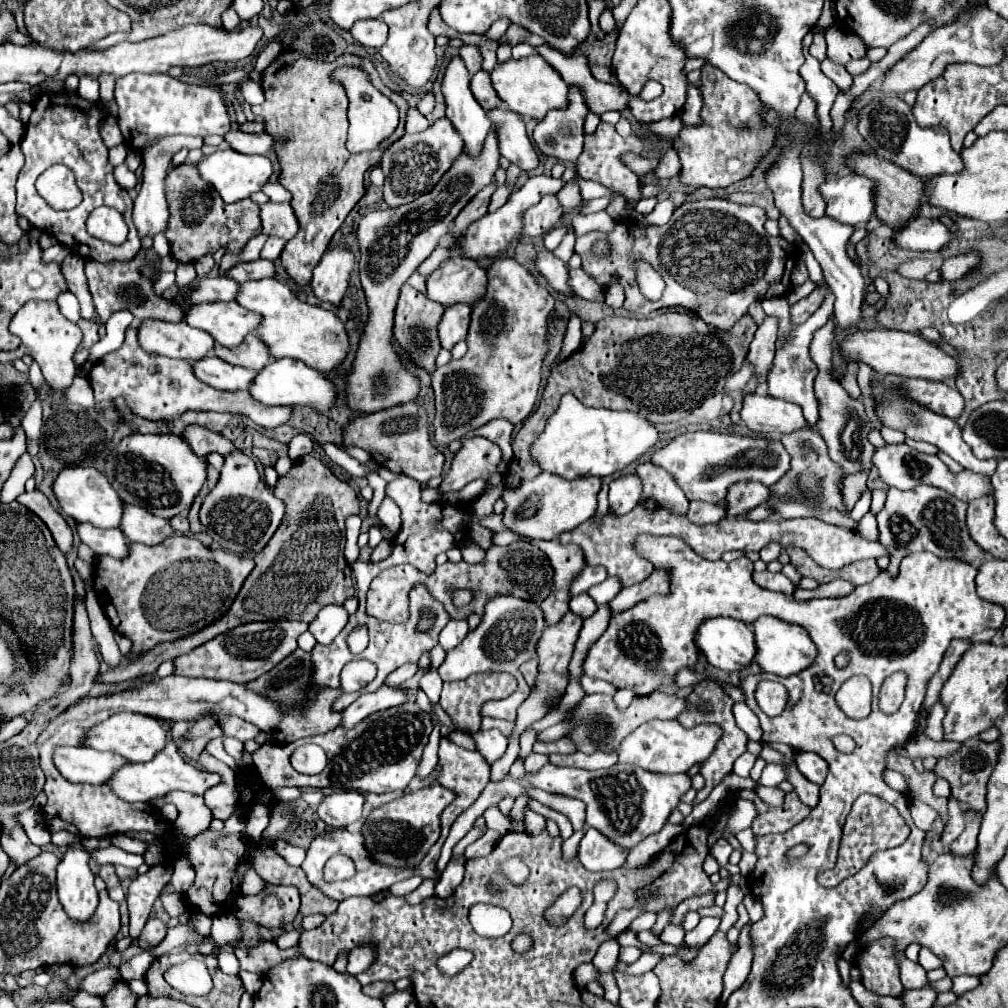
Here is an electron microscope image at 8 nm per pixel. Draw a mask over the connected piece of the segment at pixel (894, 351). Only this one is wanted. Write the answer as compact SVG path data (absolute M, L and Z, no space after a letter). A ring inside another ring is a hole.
M874 329L874 331L858 331L844 339L840 345L846 359L858 361L862 359L880 375L902 375L902 377L920 377L932 381L948 381L956 379L962 369L954 357L944 353L938 345L926 341L920 335L904 333L904 331L890 331L890 329Z

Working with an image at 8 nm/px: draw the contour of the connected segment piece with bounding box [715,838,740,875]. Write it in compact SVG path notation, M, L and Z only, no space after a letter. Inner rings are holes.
M720 838L715 843L715 858L719 865L725 868L731 875L740 874L738 865L729 863L731 851L733 851L733 847L726 839Z

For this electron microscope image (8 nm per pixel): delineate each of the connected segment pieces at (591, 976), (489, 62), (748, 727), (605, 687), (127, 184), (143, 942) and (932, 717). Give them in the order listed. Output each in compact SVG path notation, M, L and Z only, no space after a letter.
M582 963L582 965L576 967L576 971L574 971L574 981L576 981L576 985L578 985L580 989L584 989L586 983L588 983L588 981L594 981L594 979L598 979L598 971L594 969L592 963Z
M464 35L460 37L466 45L476 45L480 51L482 51L482 57L484 57L484 69L486 71L492 71L494 65L496 65L496 49L498 49L498 43L496 41L488 41L486 37L482 35Z
M736 703L734 705L734 717L738 727L752 739L752 741L762 741L762 729L758 723L758 717L750 711L746 703Z
M582 675L578 683L582 685L582 689L584 689L586 693L610 693L610 695L616 693L616 687L614 687L612 683L602 681L602 679L592 679L592 677Z
M124 163L114 169L114 175L116 175L116 181L120 183L122 189L128 191L128 189L134 189L136 187L136 175Z
M148 919L146 927L142 929L142 933L138 937L138 945L142 949L148 949L148 947L158 945L164 937L166 937L166 925L160 919Z
M940 699L934 703L930 715L928 715L928 727L926 727L926 735L934 741L942 741L942 719L944 719L944 707L940 703Z

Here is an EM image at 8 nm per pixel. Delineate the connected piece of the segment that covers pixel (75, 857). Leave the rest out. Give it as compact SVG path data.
M70 847L58 865L58 897L74 921L88 921L98 907L94 873L88 867L90 855L80 847Z

